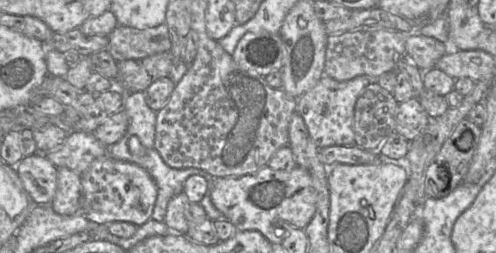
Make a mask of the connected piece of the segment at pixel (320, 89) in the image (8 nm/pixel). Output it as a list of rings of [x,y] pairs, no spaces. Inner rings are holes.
[[[324,75],[319,82],[297,99],[298,113],[318,148],[328,146],[352,146],[354,142],[354,109],[362,90],[376,79],[358,76],[347,81],[337,81]]]

